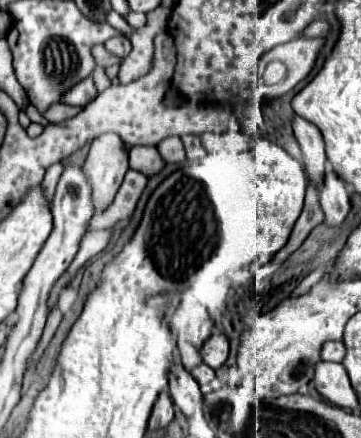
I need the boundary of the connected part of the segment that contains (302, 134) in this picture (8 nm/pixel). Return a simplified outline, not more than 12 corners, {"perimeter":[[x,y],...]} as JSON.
{"perimeter":[[292,118],[306,174],[322,186],[324,138],[312,122]]}

